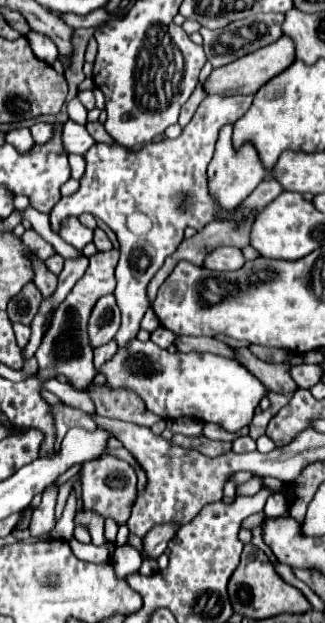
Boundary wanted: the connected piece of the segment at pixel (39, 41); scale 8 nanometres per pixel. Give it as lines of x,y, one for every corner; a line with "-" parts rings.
30,31
26,35
26,39
30,41
30,47
34,51
34,55
40,59
40,61
46,61
48,65
52,65
56,59
58,59
58,49
54,45
54,41
50,37
46,37
44,33
34,33

